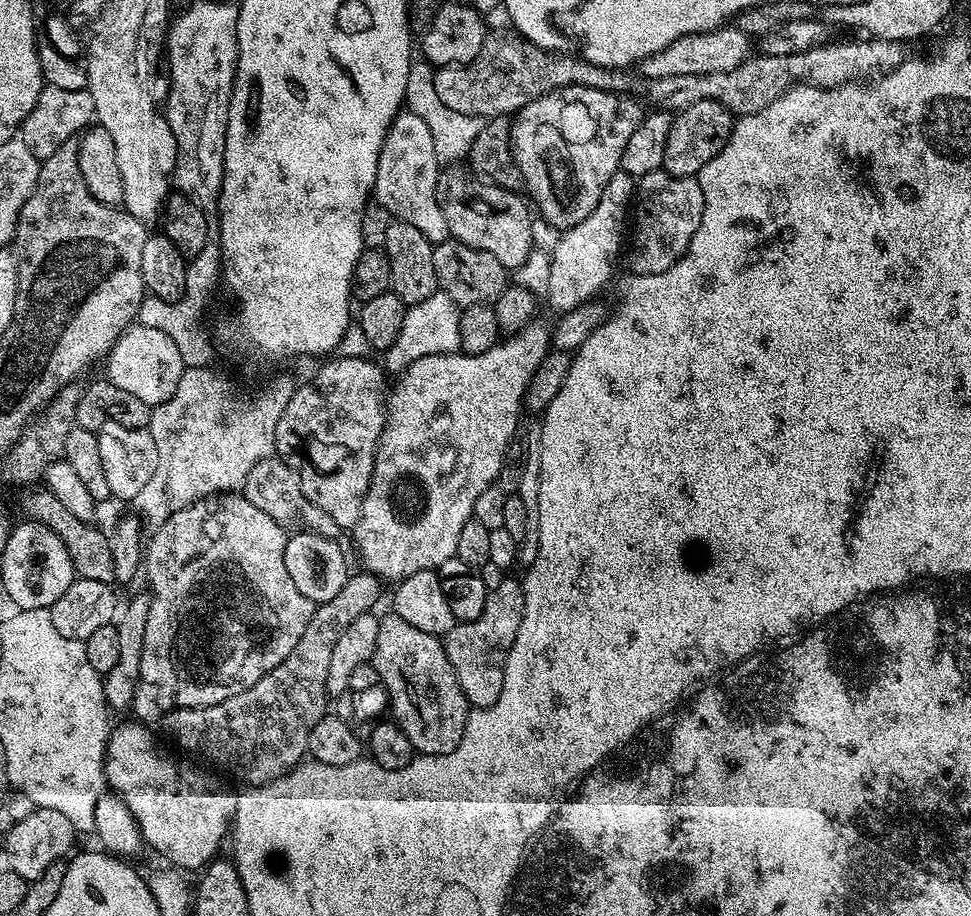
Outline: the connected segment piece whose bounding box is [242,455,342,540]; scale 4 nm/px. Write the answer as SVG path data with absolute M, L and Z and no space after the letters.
M277 455L266 457L264 461L258 462L256 466L251 467L250 474L242 487L242 495L246 502L253 506L258 506L262 514L270 514L278 526L282 526L289 533L309 532L310 534L322 534L326 538L336 540L341 535L342 530L326 510L321 510L319 506L314 506L306 494L302 494L302 486L298 482L298 474Z

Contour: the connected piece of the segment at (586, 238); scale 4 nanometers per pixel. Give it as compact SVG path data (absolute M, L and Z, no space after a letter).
M623 170L615 172L606 182L606 190L602 190L602 198L598 206L594 206L594 214L590 218L582 218L578 226L567 229L564 236L556 244L556 249L551 249L552 265L550 266L550 286L546 293L547 299L552 299L552 304L560 314L570 312L584 304L587 300L593 299L608 284L608 279L612 276L612 271L616 268L616 259L620 256L620 247L626 244L626 224L620 219L627 217L630 212L630 205L634 200L634 177Z

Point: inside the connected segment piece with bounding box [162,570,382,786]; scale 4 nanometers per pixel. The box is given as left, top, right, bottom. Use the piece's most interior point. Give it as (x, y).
(260, 735)

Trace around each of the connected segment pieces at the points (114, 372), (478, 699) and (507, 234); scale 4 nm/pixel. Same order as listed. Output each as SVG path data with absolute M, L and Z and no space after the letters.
M139 322L124 329L124 333L108 352L106 362L108 362L106 378L110 383L142 398L142 402L146 402L149 406L160 404L174 394L178 380L185 369L184 356L178 354L174 338L170 338L160 328Z
M505 578L499 586L491 588L478 618L459 621L443 637L446 658L473 709L489 708L498 702L504 685L504 667L514 646L514 638L518 638L525 606L523 583L519 579Z
M462 166L445 167L441 171L436 187L436 192L440 196L440 205L446 214L451 239L462 242L466 246L474 246L478 250L486 250L486 254L494 254L494 258L498 258L498 262L502 262L502 266L506 269L511 270L522 266L522 262L526 262L526 258L530 258L530 254L534 251L534 244L532 244L533 213L525 197L523 195L520 197L519 191L490 184L483 178L474 178L473 173L467 167L464 167L465 169L460 167Z

